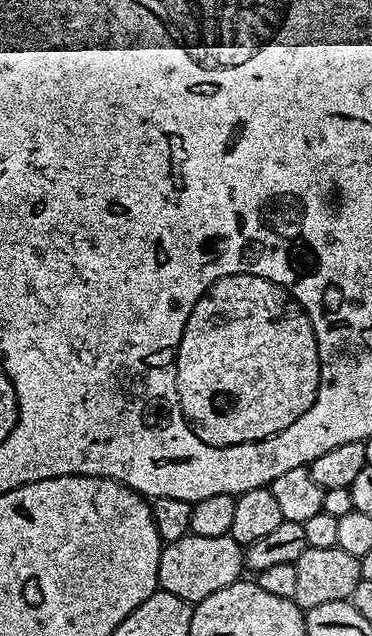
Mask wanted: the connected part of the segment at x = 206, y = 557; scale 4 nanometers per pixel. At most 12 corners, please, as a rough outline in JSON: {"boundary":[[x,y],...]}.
{"boundary":[[230,534],[164,545],[159,589],[198,604],[240,581]]}

